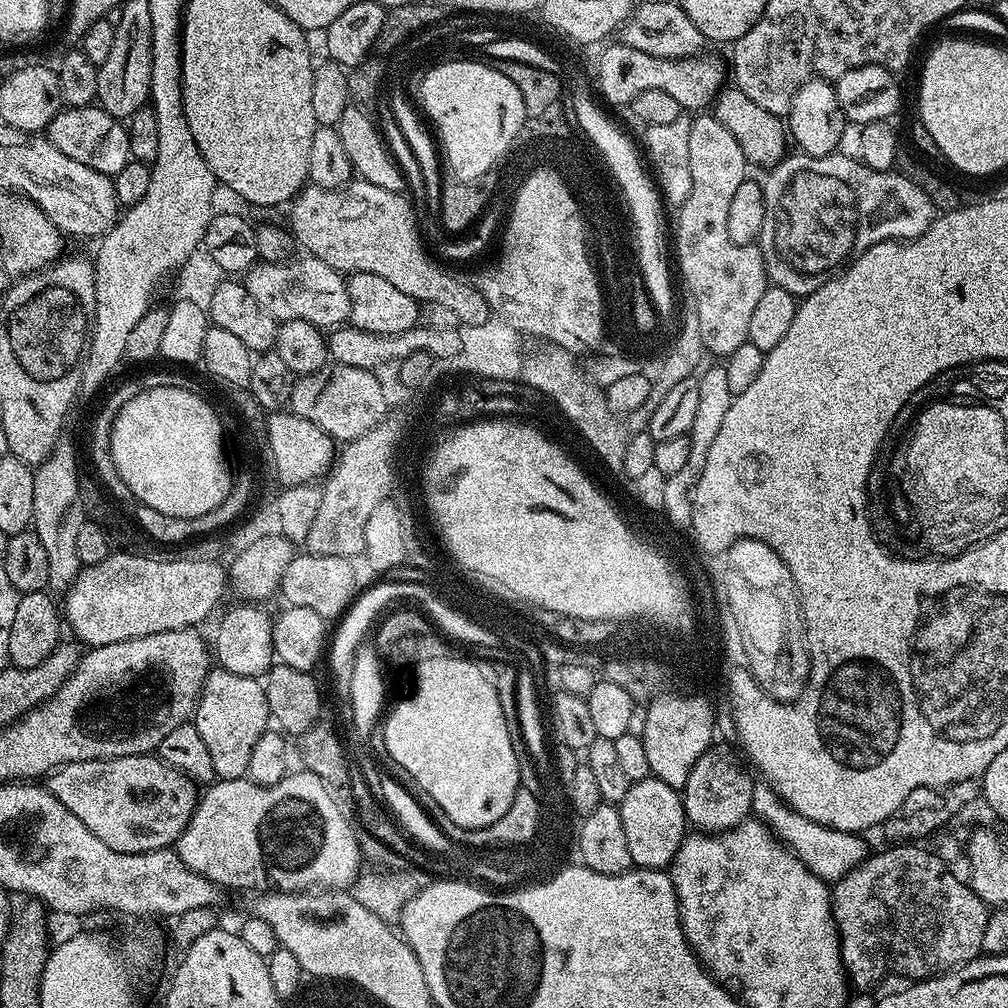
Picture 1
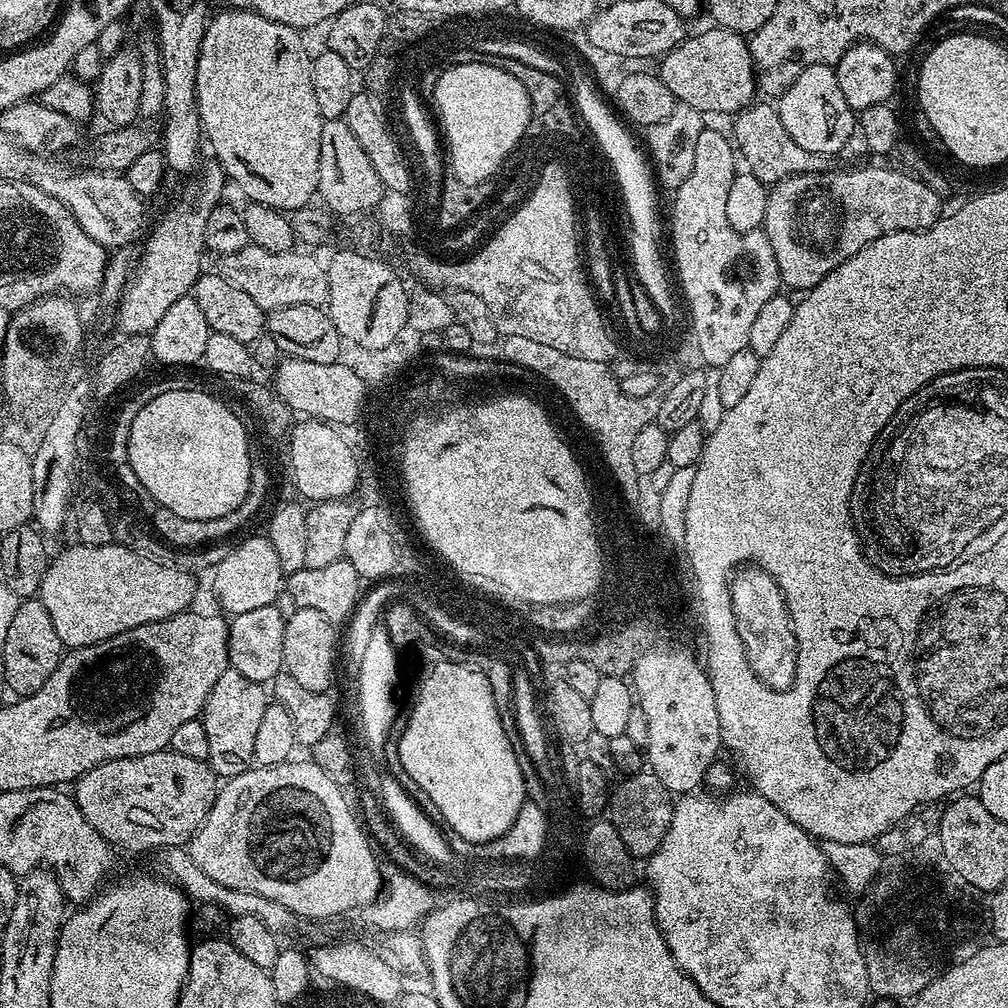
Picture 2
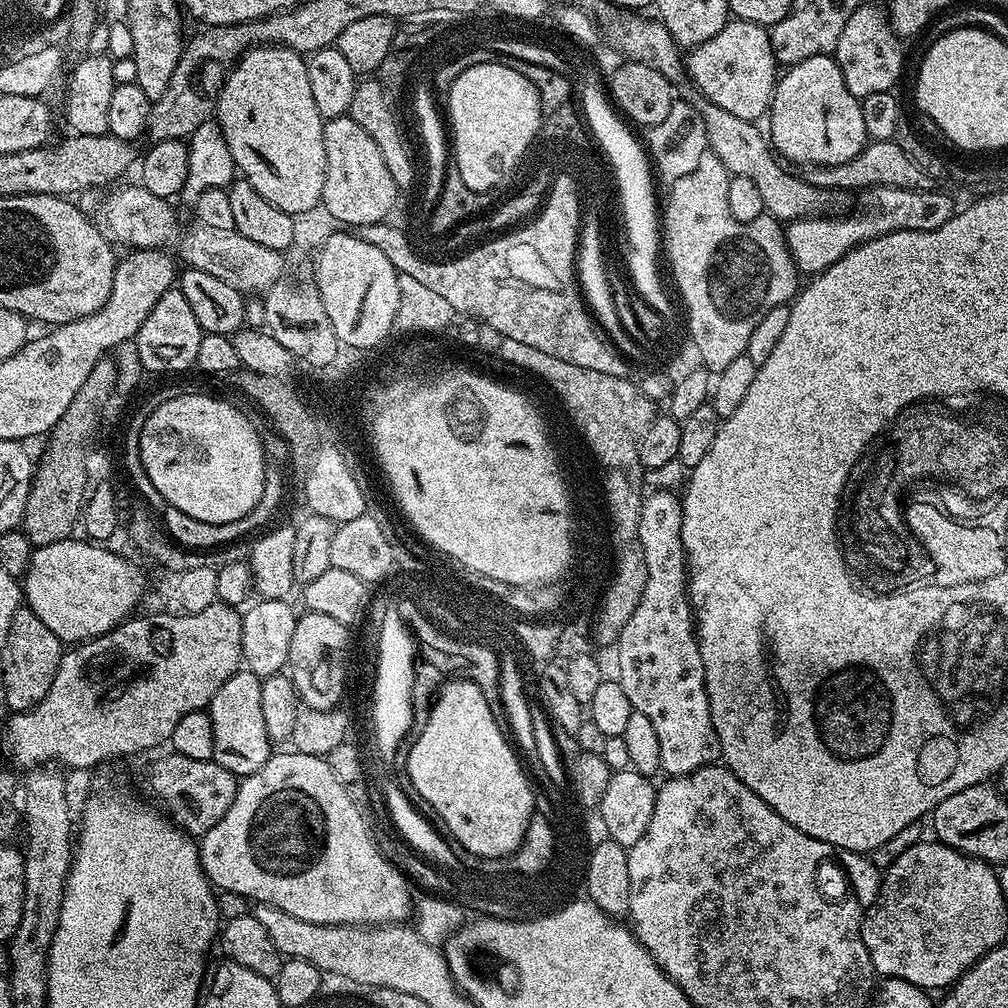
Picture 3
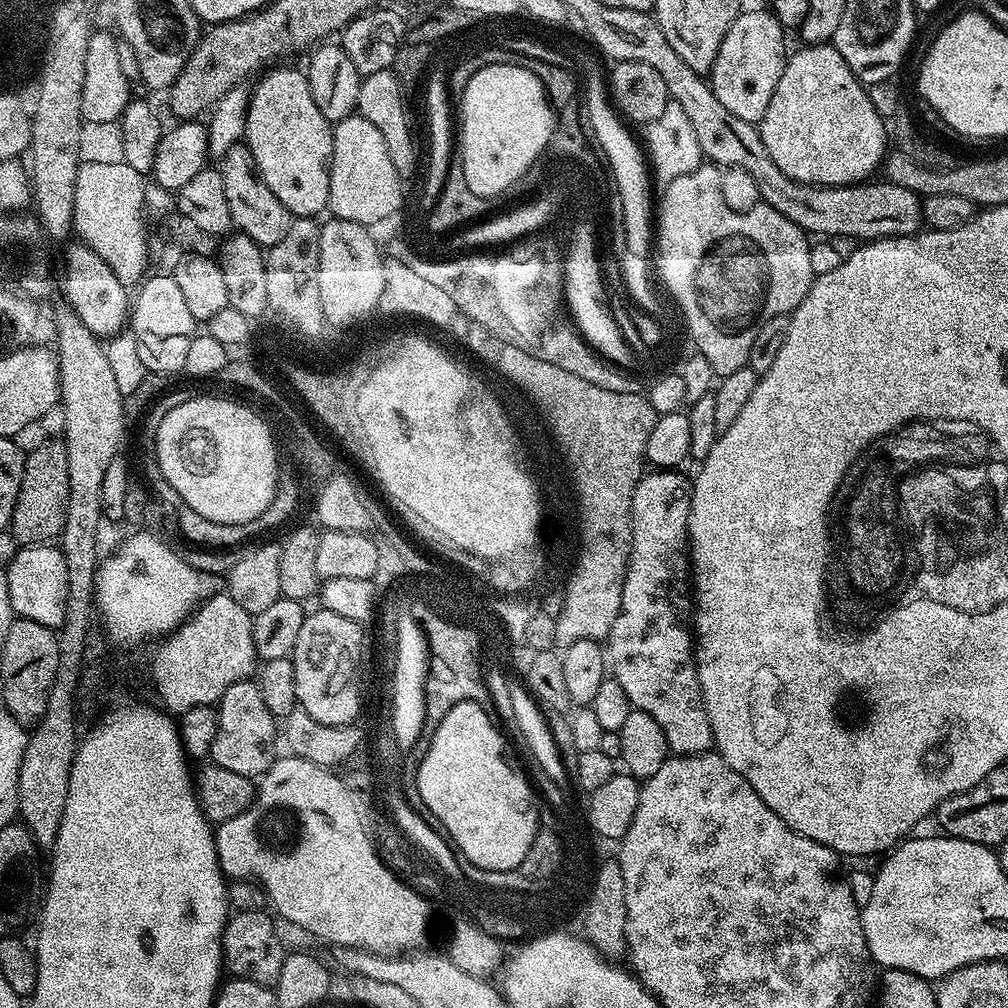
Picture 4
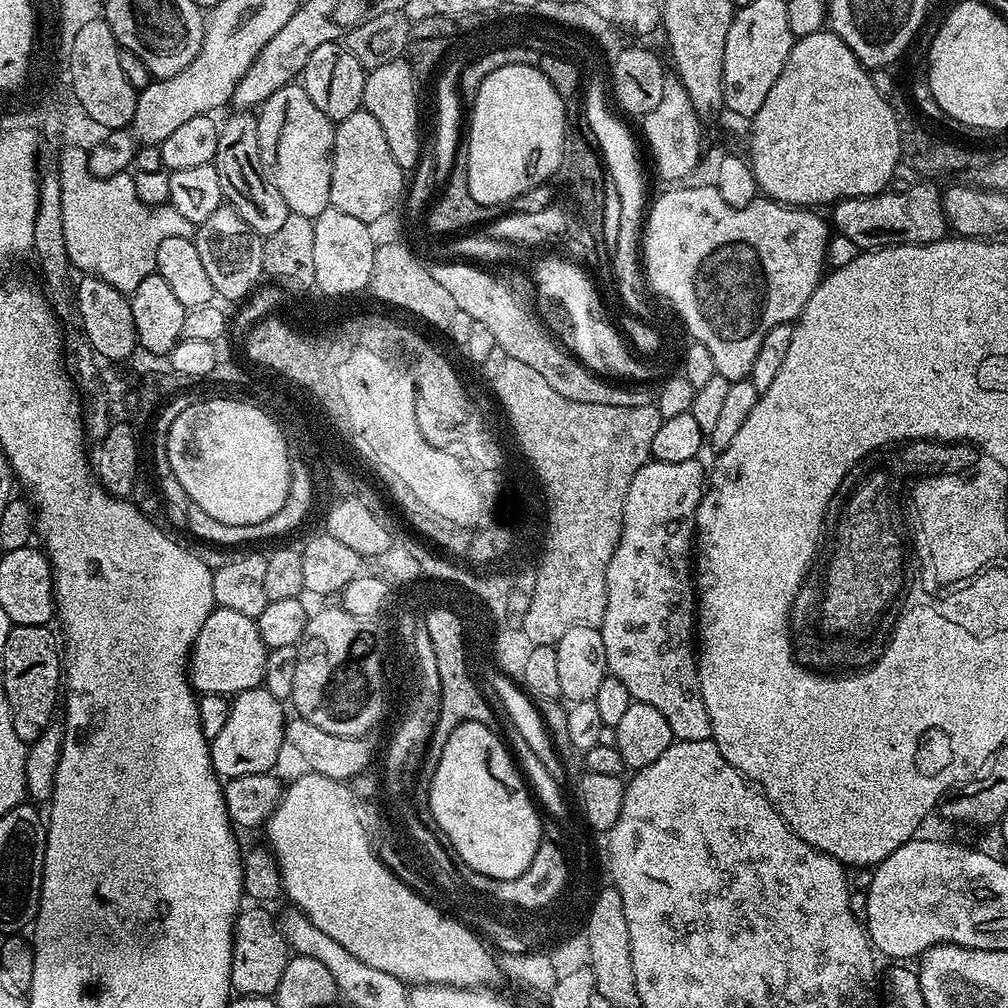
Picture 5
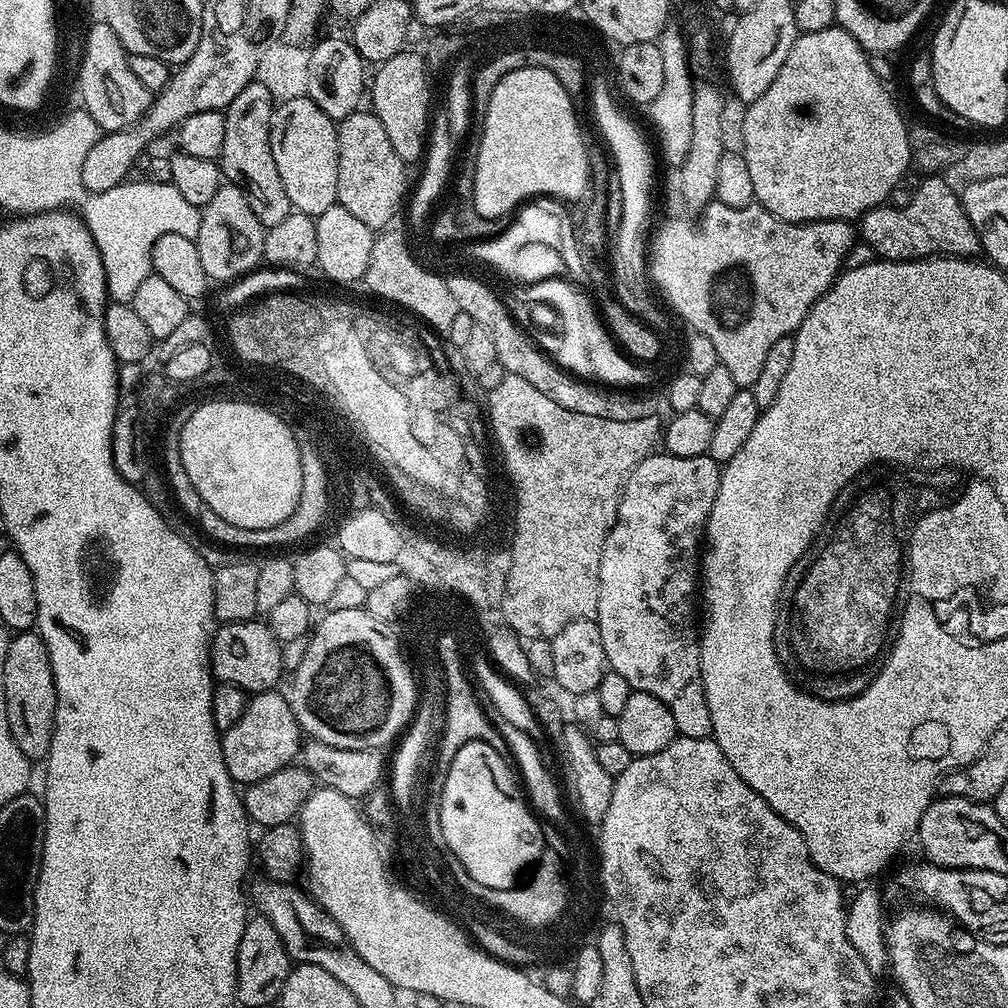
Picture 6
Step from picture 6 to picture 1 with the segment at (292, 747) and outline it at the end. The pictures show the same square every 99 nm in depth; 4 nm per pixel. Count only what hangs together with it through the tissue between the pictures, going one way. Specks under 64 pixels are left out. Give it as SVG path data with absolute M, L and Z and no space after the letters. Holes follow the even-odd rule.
M213 667L196 702L194 723L198 734L202 734L202 742L206 742L206 750L210 750L217 777L221 780L241 779L250 766L250 753L254 745L270 728L263 683L255 676L230 674L230 670Z

